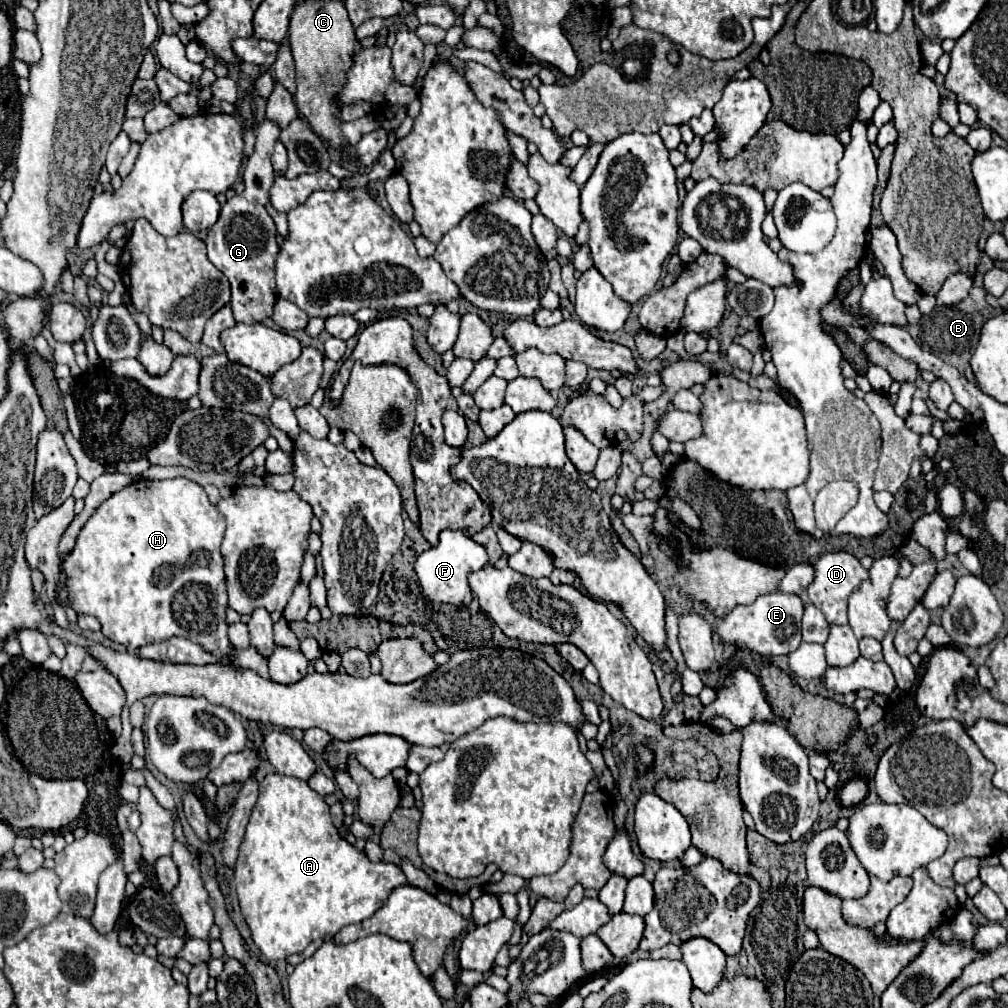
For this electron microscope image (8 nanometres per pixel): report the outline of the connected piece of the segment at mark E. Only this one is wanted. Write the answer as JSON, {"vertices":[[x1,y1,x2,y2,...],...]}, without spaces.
{"vertices":[[763,594,749,606,737,606,733,612,729,612,721,626,719,636,727,644,745,646,753,652,759,652,761,656,777,656,777,654,789,654,797,650,801,642,801,618,803,618,803,602,797,594]]}

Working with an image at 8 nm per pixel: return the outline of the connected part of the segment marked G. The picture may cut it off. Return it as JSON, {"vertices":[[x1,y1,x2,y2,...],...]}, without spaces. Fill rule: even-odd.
{"vertices":[[267,118,259,124,255,152,245,162,243,172,245,190,225,202,219,220,209,228,209,234,205,238,207,258,213,262,217,270,221,270,227,276,231,284,233,316,237,322,245,324,255,324,269,318,279,296,275,290,275,258,279,248,275,242,273,218,265,210,265,204,269,202,267,190,271,188,271,182,275,178,269,156,273,144,279,138,279,132,281,132,279,126,275,126]]}

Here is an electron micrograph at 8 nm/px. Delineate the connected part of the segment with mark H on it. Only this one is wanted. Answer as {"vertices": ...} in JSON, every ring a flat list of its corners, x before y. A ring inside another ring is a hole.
{"vertices":[[183,476,171,480,137,480,115,492,95,510,79,532,73,552,61,562,61,572,71,582,71,608,95,616,101,622,101,632,109,640,123,644,129,652,171,636,185,636,199,642,207,652,229,654,231,642,225,622,227,592,219,552,223,534,225,518,197,482]]}

